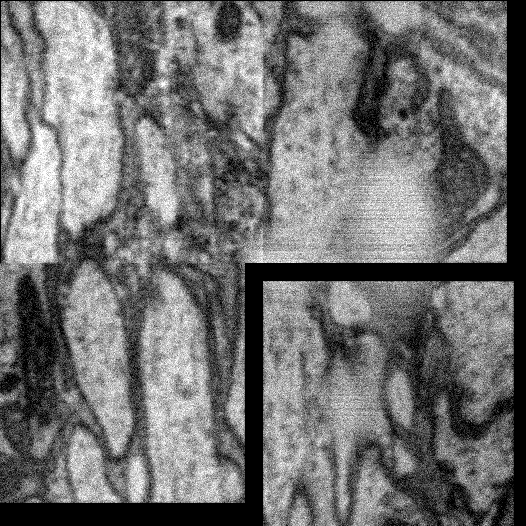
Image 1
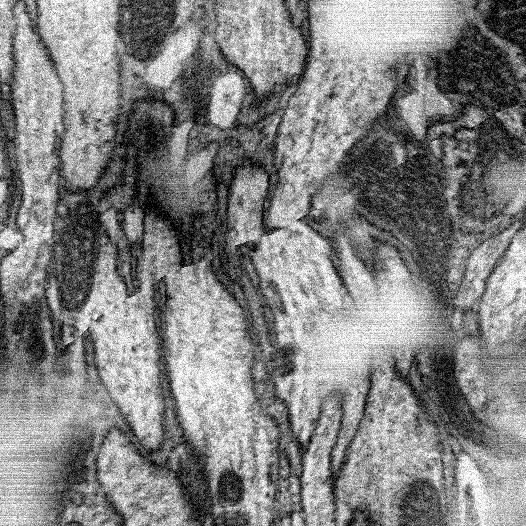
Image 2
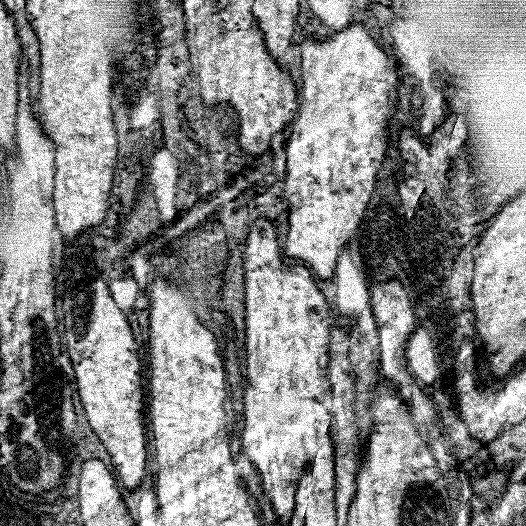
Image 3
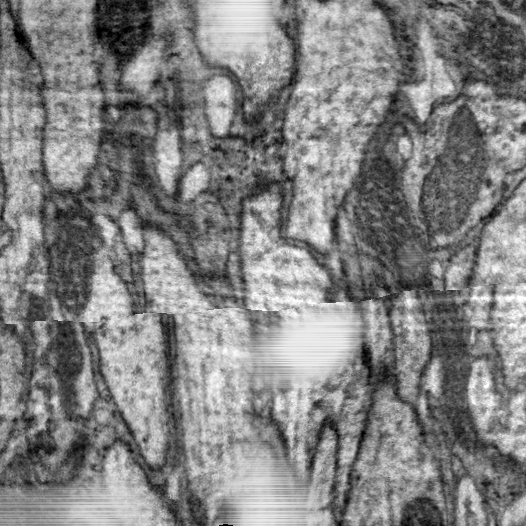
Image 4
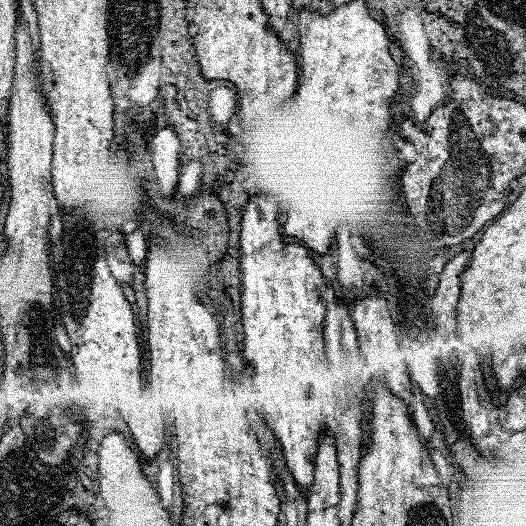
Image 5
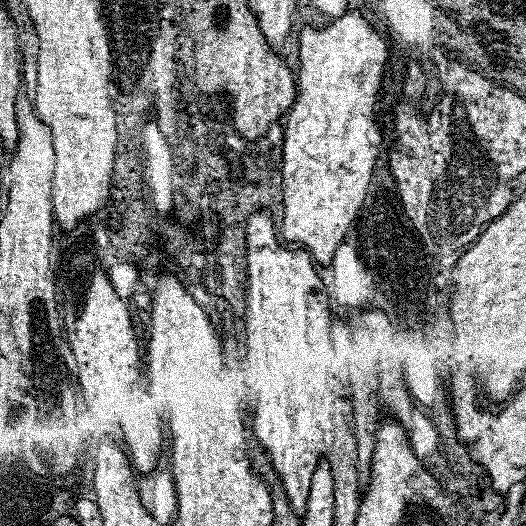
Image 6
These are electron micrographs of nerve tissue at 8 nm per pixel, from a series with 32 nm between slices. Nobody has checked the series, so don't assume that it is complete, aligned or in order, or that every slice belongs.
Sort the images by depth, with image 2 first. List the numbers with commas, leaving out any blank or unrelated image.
2, 4, 5, 3, 6, 1

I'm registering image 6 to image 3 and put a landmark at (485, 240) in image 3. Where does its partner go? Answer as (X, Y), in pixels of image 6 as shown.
(469, 261)

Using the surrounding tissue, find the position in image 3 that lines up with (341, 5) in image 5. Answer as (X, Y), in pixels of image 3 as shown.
(344, 23)

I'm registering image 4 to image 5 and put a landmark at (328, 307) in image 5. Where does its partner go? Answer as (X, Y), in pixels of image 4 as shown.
(367, 317)

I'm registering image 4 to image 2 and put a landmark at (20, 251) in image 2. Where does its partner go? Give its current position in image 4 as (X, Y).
(13, 251)

